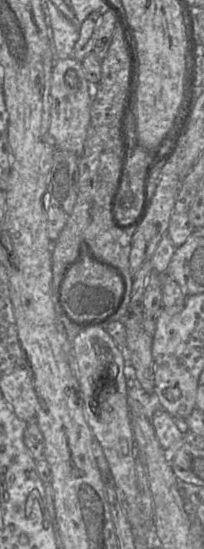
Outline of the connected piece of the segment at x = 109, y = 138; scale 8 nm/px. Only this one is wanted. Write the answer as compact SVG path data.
M116 23L109 50L106 57L101 62L101 79L97 85L93 86L93 103L91 107L90 124L87 139L84 144L84 152L78 162L79 181L77 200L65 227L61 231L57 240L52 244L52 298L55 307L59 306L57 300L58 284L62 281L67 268L79 258L82 249L88 249L97 260L108 264L115 271L122 274L125 290L124 298L120 309L109 319L109 321L124 320L129 314L128 306L131 299L133 285L129 255L131 251L132 237L138 227L138 224L130 227L120 227L116 224L113 217L114 195L120 183L125 160L125 144L120 136L119 122L126 93L128 74L129 58L124 47L122 30Z

